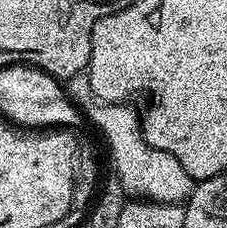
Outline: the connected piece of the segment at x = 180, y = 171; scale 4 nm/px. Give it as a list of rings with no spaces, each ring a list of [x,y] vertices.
[[[86,73],[75,74],[66,79],[65,89],[76,106],[84,115],[91,117],[91,122],[103,133],[107,141],[107,150],[111,153],[111,162],[115,165],[114,177],[121,180],[128,195],[138,196],[148,202],[182,203],[191,197],[193,180],[169,152],[154,150],[143,138],[141,114],[131,106],[123,106],[122,101],[101,102],[93,92]]]

